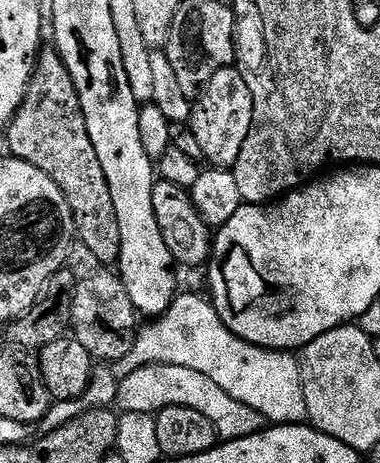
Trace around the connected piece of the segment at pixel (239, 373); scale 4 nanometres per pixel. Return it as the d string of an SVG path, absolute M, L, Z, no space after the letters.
M178 293L167 312L160 318L154 318L142 325L137 332L137 339L132 348L115 364L118 375L124 376L150 364L175 364L179 368L192 368L195 372L203 372L207 380L215 380L219 388L233 396L240 403L255 408L266 421L276 425L296 425L306 421L306 400L303 399L300 361L290 351L265 350L247 344L241 337L235 336L223 324L212 301L204 293Z

